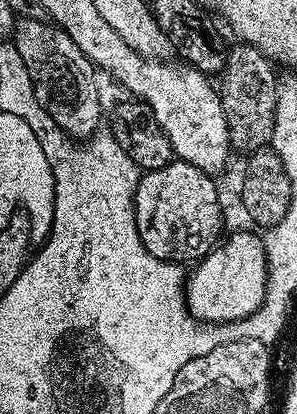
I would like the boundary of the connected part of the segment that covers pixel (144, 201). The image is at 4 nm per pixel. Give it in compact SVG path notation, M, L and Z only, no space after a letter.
M177 159L159 169L143 172L134 196L134 214L144 247L153 257L194 263L219 244L223 236L222 205L218 202L218 185L214 181L217 180L200 171L200 167Z

